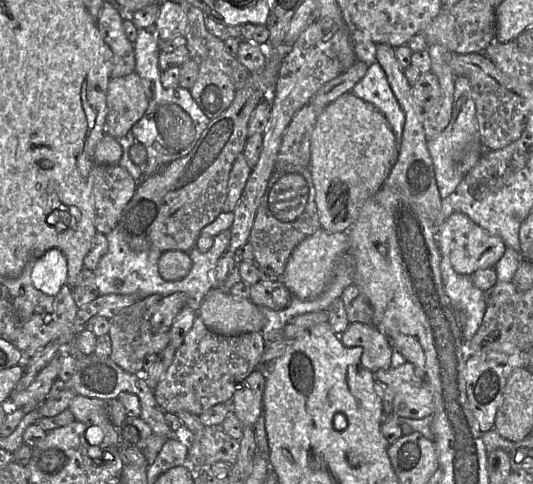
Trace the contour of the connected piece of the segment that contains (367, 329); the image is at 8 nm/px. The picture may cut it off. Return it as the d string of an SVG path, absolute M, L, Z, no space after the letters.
M350 323L340 335L340 339L346 347L361 346L363 348L361 363L372 372L389 368L393 362L401 359L387 337L373 324Z

